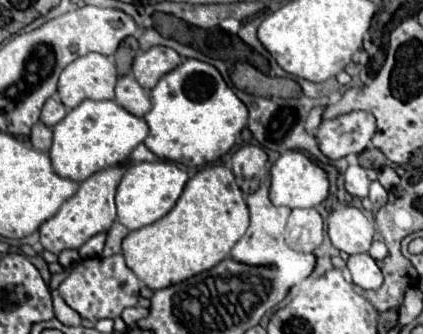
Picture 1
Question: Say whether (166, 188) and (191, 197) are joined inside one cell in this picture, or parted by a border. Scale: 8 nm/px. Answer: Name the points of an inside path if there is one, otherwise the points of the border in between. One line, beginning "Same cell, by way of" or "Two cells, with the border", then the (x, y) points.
Two cells, with the border (129, 231), (150, 226), (150, 224), (154, 224), (154, 222), (158, 222), (160, 218), (166, 216), (180, 199), (190, 174)

